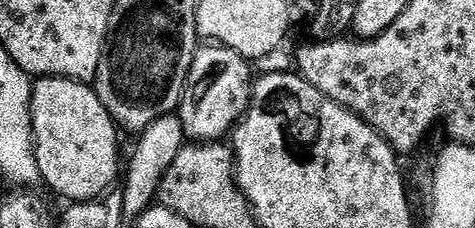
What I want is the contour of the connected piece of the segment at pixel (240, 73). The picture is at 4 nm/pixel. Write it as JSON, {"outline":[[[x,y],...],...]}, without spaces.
{"outline":[[[205,43],[198,48],[189,75],[193,79],[205,78],[194,89],[192,86],[191,91],[186,92],[179,106],[179,116],[190,142],[217,143],[232,134],[249,107],[249,98],[253,96],[255,73],[249,69],[252,69],[250,62],[222,45]]]}

